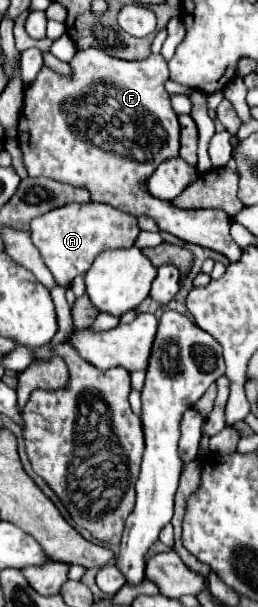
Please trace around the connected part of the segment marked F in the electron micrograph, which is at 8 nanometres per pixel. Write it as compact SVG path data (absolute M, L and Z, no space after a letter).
M87 48L87 50L79 50L75 54L75 58L69 62L71 68L73 68L73 76L71 78L63 78L59 74L55 74L53 70L49 70L47 66L43 66L43 70L39 72L37 80L33 82L33 86L25 92L25 100L23 100L23 110L21 110L21 118L19 118L19 146L23 150L23 160L25 160L25 166L27 166L27 172L29 176L47 176L47 178L53 178L53 180L59 180L59 182L65 182L65 184L71 184L71 186L87 186L87 190L91 192L91 200L93 202L105 202L105 204L111 204L111 206L117 206L119 210L127 212L127 214L133 214L133 216L151 216L159 230L163 232L169 232L173 236L177 236L179 240L187 242L187 244L197 244L197 246L203 246L203 248L209 248L209 250L215 250L223 256L227 256L229 262L237 262L241 258L241 250L239 246L233 242L231 234L229 234L229 228L231 228L231 218L221 212L221 210L205 210L205 212L199 212L199 210L181 210L181 208L175 208L171 206L169 202L165 200L157 200L153 198L141 184L155 172L155 168L165 162L167 158L175 158L179 156L179 122L177 122L177 114L173 112L171 108L171 98L165 90L165 80L169 78L169 70L167 70L167 62L163 60L161 54L151 54L147 60L143 62L127 62L127 60L119 60L119 58L111 58L107 56L105 52L97 50L97 48Z

